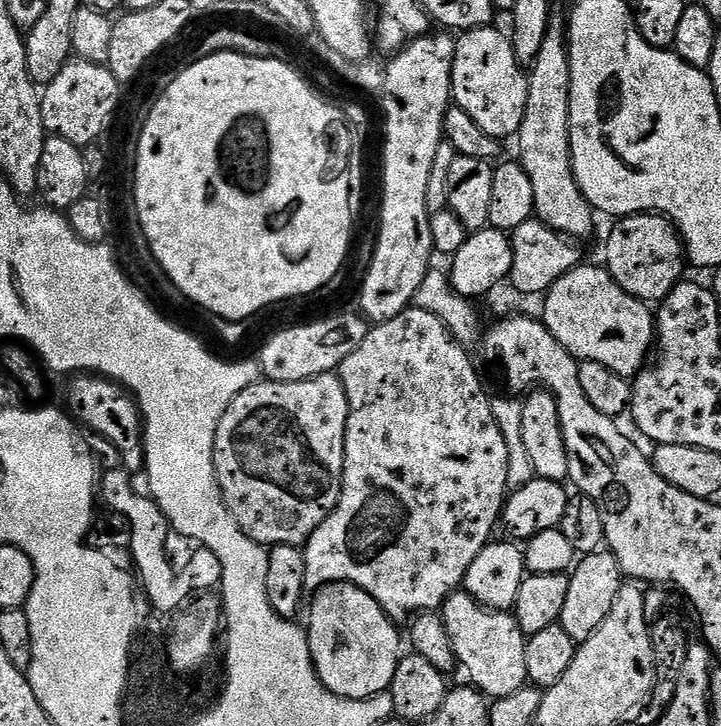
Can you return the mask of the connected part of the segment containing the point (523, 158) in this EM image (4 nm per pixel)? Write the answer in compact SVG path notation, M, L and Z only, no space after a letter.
M553 15L548 21L542 50L530 65L526 114L518 133L520 156L518 163L530 174L534 185L535 219L541 220L555 232L581 242L592 232L597 217L582 194L572 169L570 150L570 62L568 61L568 34L565 17Z

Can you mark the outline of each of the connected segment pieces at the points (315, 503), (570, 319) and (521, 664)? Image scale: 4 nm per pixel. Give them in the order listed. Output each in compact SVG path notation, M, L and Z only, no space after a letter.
M324 372L320 376L315 376L302 382L274 382L273 380L261 379L259 382L249 384L246 390L242 390L230 402L226 414L218 422L218 430L214 438L214 470L216 471L216 481L220 487L222 498L238 526L254 542L265 546L275 546L277 544L289 544L295 548L308 543L310 534L326 522L326 518L338 506L340 495L344 489L344 443L346 442L346 422L348 421L348 399L346 390L342 386L339 375L336 372Z
M581 262L578 267L562 274L562 278L558 278L558 282L554 282L554 286L543 293L543 300L543 324L548 327L550 334L554 334L554 338L558 338L558 342L562 342L562 346L575 360L598 362L598 366L606 366L606 370L614 370L614 374L629 378L635 378L641 368L649 363L656 338L653 309L645 301L626 294L626 290L614 282L607 267L595 268L588 262Z
M457 590L444 601L444 625L456 651L461 669L468 671L471 687L492 700L506 698L528 684L526 646L528 641L512 612L495 612L484 608L470 593Z

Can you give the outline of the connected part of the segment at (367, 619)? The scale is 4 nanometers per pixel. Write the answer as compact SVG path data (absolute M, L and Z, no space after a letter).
M325 584L323 588L315 589L313 596L316 597L308 612L306 631L312 664L326 690L345 700L369 700L371 696L387 693L391 689L394 670L398 670L402 655L397 621L384 611L384 607L369 592L356 584Z

